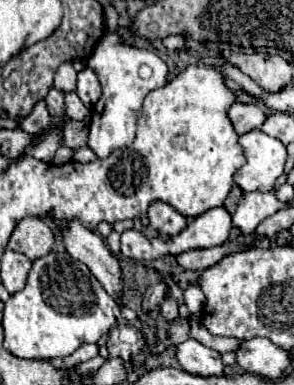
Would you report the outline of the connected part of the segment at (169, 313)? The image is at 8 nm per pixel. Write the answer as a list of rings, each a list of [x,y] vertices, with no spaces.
[[[165,295],[163,303],[161,303],[159,307],[161,307],[161,315],[163,315],[165,319],[175,319],[175,317],[179,317],[179,313],[177,313],[177,301],[175,301],[171,295]]]

